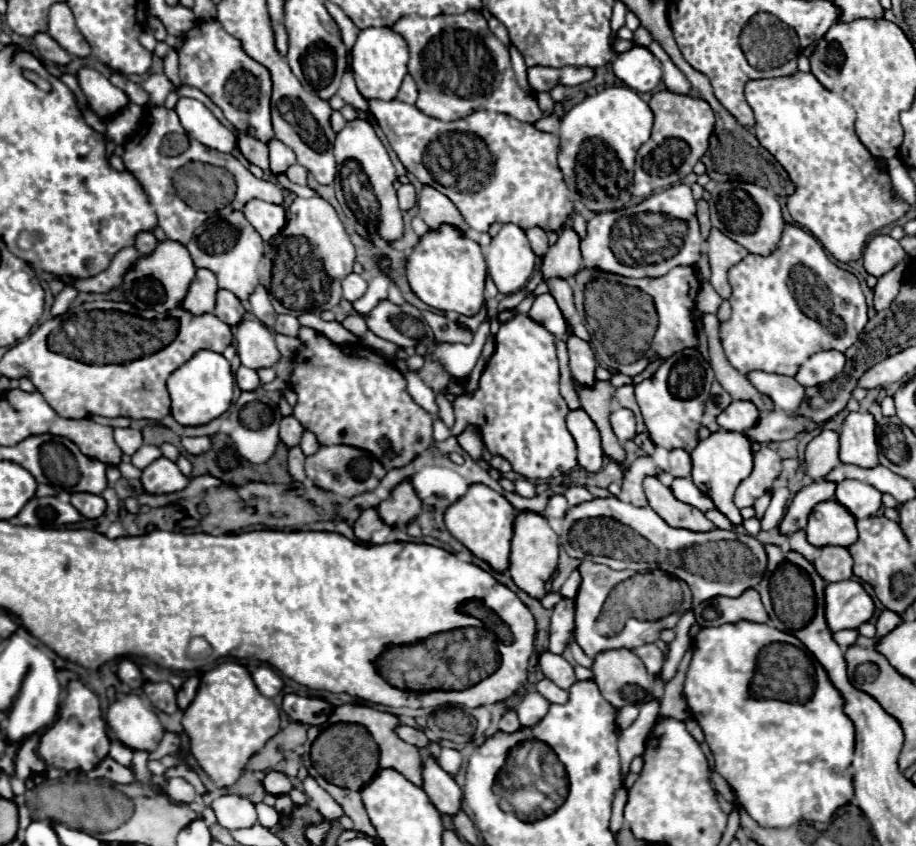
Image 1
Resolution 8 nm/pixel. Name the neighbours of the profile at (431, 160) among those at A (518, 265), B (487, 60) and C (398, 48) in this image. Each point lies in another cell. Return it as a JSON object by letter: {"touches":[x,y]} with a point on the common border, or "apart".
{"A":{"touches":[515,224]},"B":{"touches":[470,113]},"C":{"touches":[381,99]}}

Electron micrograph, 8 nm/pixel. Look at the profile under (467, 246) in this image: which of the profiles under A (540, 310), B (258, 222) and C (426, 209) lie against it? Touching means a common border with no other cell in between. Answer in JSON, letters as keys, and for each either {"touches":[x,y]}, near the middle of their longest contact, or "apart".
{"A":"apart","B":"apart","C":{"touches":[451,226]}}

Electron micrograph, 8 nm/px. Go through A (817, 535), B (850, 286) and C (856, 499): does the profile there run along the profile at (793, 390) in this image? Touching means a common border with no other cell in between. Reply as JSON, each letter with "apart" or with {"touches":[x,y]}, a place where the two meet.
{"A":"apart","B":{"touches":[770,372]},"C":"apart"}

